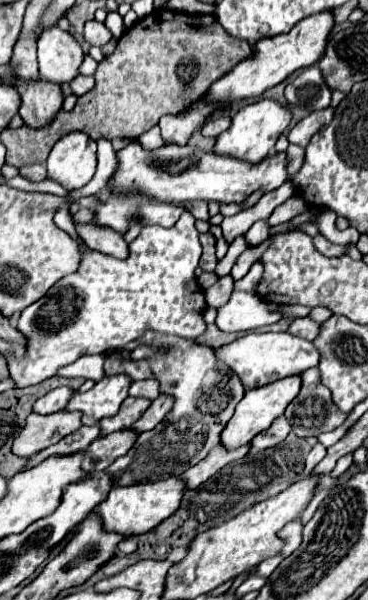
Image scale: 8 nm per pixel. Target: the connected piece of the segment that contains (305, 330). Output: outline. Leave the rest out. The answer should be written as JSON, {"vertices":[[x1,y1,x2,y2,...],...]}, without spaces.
{"vertices":[[296,318,292,326,288,328,288,332,300,338,306,338,306,340,314,340,316,334,320,332,320,324,314,322,312,318]]}

